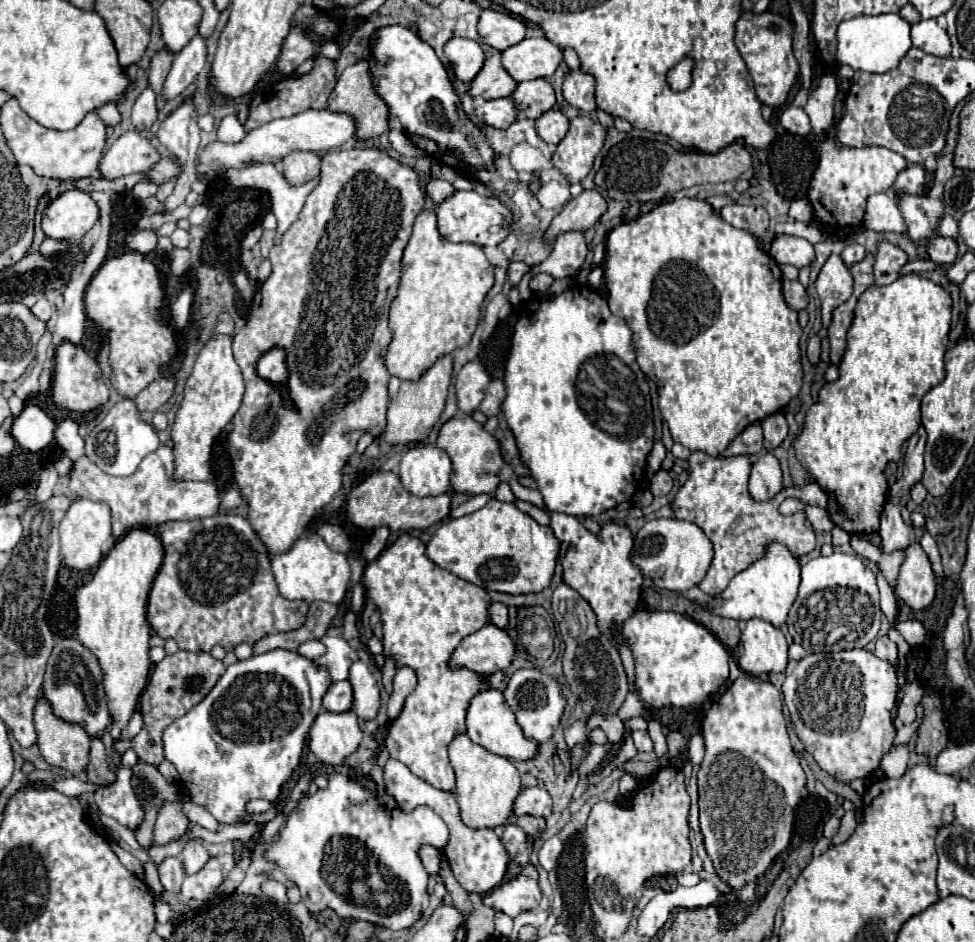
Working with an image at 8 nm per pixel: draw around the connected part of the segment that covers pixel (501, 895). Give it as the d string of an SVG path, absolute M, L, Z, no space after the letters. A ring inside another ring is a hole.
M526 865L522 867L522 875L502 883L500 887L496 887L494 891L490 891L490 895L484 895L484 903L492 903L494 909L516 917L522 911L530 911L536 909L540 903L540 887L538 887L538 873L536 867Z

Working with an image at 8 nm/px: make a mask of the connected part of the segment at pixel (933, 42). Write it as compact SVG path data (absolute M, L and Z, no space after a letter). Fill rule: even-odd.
M936 19L918 21L912 25L912 43L914 47L924 49L932 55L950 55L952 41L944 27L936 23Z

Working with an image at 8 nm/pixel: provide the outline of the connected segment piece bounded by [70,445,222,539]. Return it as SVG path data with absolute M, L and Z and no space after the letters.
M160 445L158 451L150 453L138 467L138 471L130 477L112 477L98 469L88 457L82 457L74 463L70 471L70 489L84 499L106 501L112 511L112 533L114 539L124 535L132 527L158 527L166 521L176 519L204 519L214 517L220 511L220 491L213 482L172 481L174 473L174 457L172 449Z

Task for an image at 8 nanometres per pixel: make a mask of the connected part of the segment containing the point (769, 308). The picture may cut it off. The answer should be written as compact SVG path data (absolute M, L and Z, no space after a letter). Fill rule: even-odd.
M676 199L670 203L662 203L646 215L640 215L634 221L624 221L610 231L606 237L606 287L608 287L608 305L614 315L624 317L634 331L636 345L636 361L644 375L650 375L658 385L660 397L660 413L668 423L672 439L688 447L690 451L702 451L710 457L720 457L720 453L752 423L766 419L768 415L778 413L782 407L794 399L802 387L802 363L800 363L800 335L802 327L798 325L798 315L790 309L782 297L782 273L774 259L764 253L756 239L742 229L730 227L722 217L714 213L714 209L702 199Z

